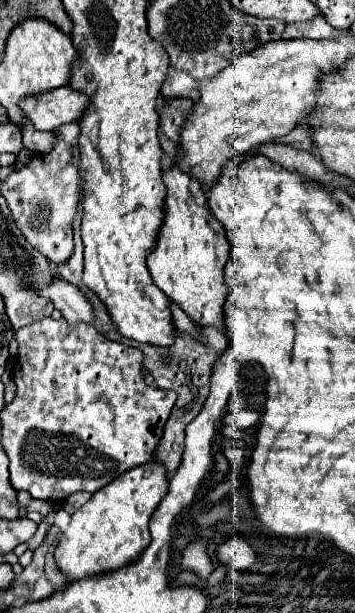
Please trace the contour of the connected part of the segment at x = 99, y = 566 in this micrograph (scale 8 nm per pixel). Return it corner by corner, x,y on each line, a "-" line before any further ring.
159,461
133,467
103,489
95,491
93,497
71,515
71,523
55,547
55,561
59,569
73,581
87,575
113,571
135,561
149,545
147,523
167,491
167,467

